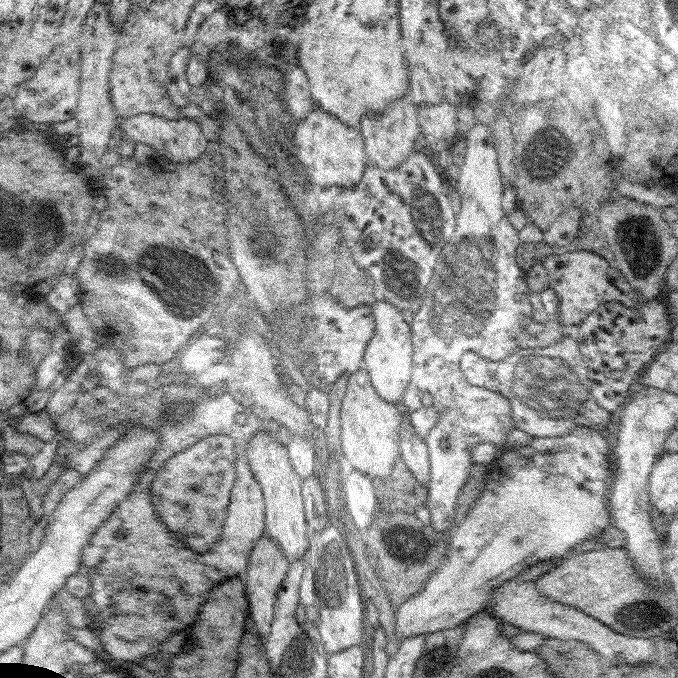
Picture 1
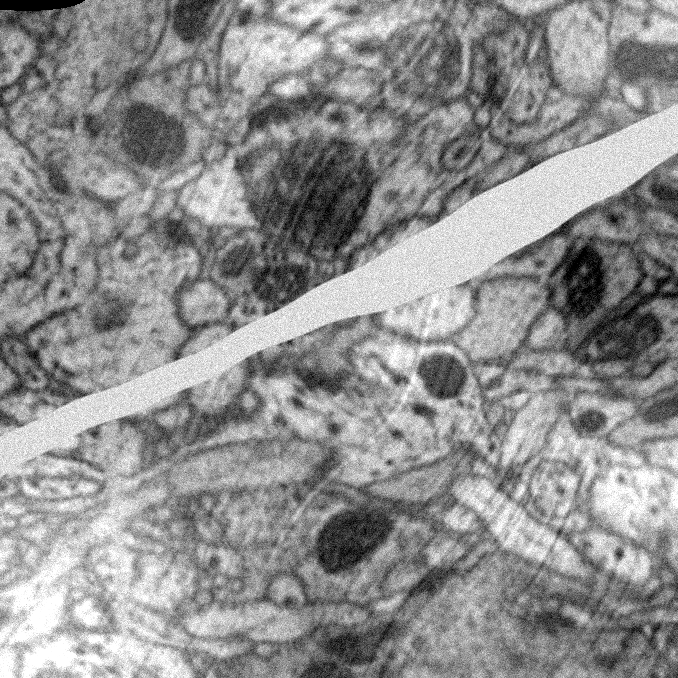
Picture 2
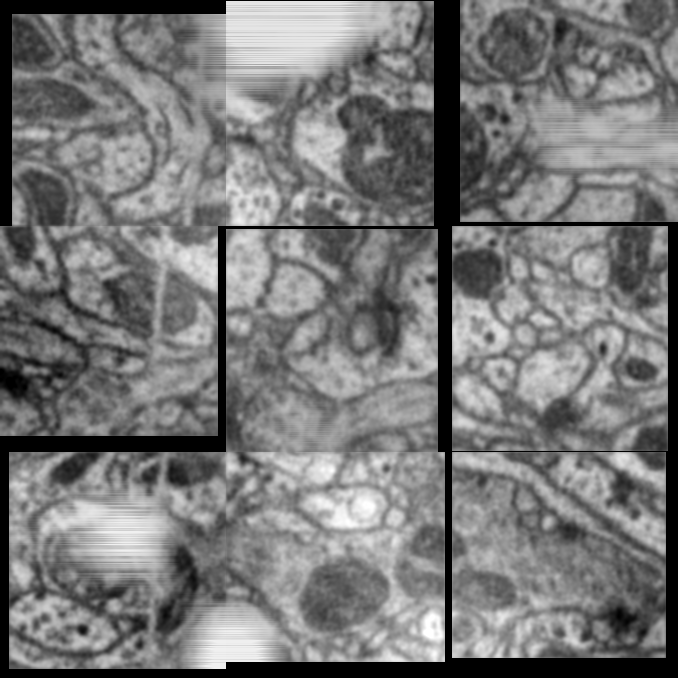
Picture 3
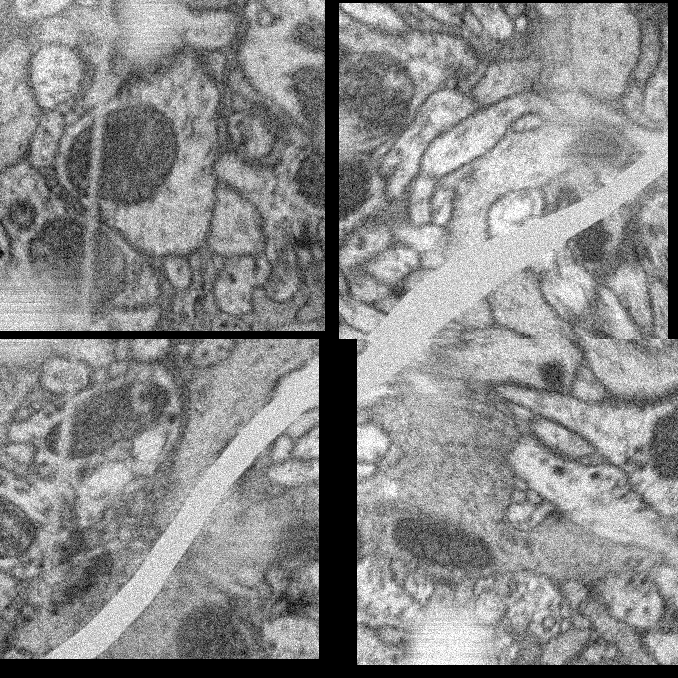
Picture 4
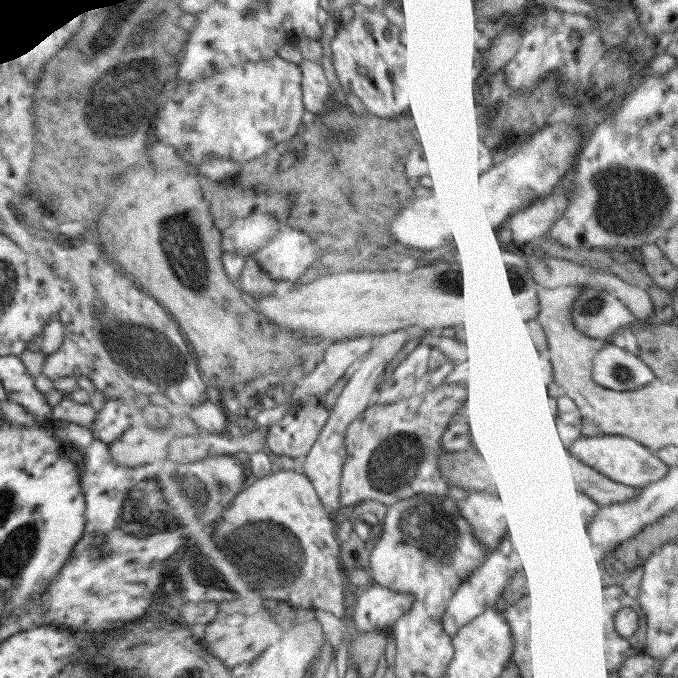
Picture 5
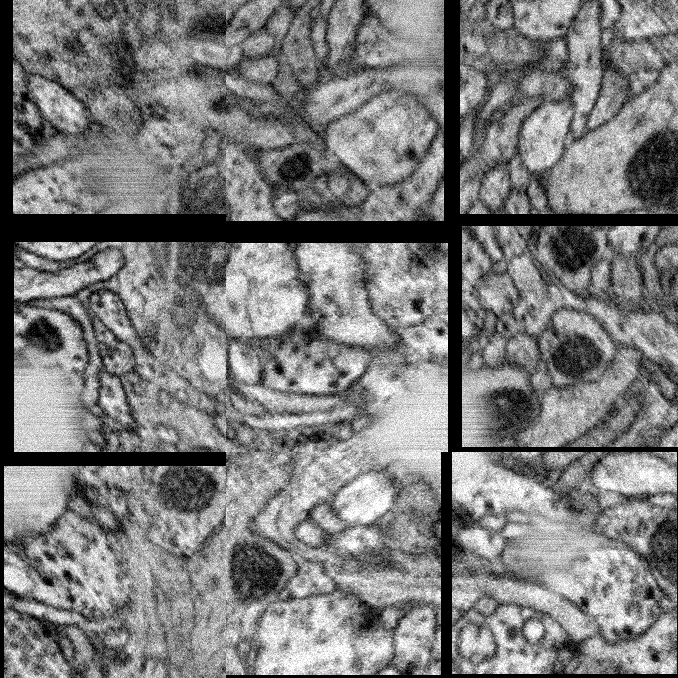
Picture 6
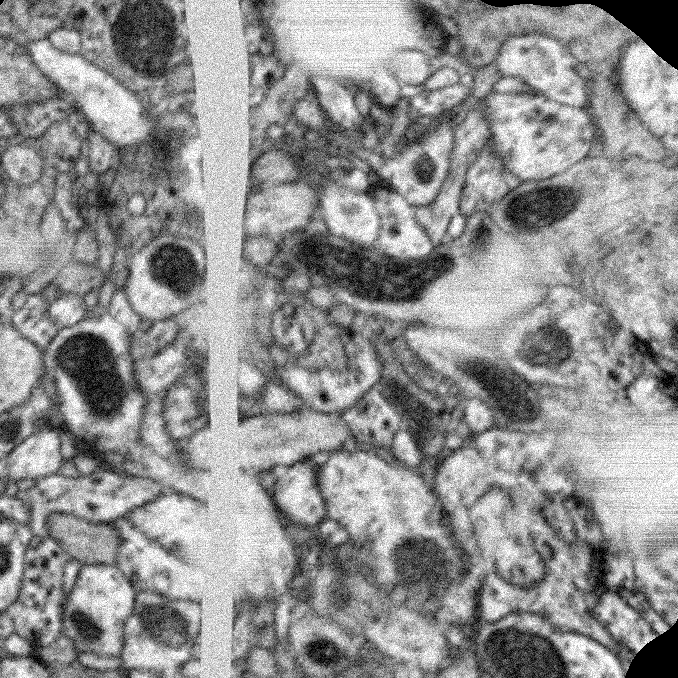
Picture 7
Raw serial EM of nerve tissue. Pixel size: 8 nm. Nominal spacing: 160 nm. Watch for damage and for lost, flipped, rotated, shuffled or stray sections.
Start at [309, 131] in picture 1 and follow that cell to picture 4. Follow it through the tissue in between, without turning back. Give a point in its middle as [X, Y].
[237, 228]

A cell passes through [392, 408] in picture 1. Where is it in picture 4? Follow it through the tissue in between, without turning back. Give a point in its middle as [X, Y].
[519, 162]

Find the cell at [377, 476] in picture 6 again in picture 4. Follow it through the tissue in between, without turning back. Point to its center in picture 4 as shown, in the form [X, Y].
[369, 442]

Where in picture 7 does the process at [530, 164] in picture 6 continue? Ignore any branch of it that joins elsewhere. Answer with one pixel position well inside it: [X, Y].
[35, 456]

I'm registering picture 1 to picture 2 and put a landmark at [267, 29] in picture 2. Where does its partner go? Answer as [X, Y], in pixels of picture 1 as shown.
[595, 301]

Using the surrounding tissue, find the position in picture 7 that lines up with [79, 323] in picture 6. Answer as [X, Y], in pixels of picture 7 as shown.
[616, 565]

